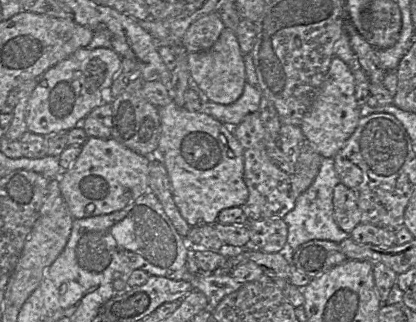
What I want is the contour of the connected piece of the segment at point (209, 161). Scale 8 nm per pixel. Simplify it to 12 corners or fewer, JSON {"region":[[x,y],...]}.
{"region":[[172,100],[161,160],[190,227],[249,191],[230,126]]}

